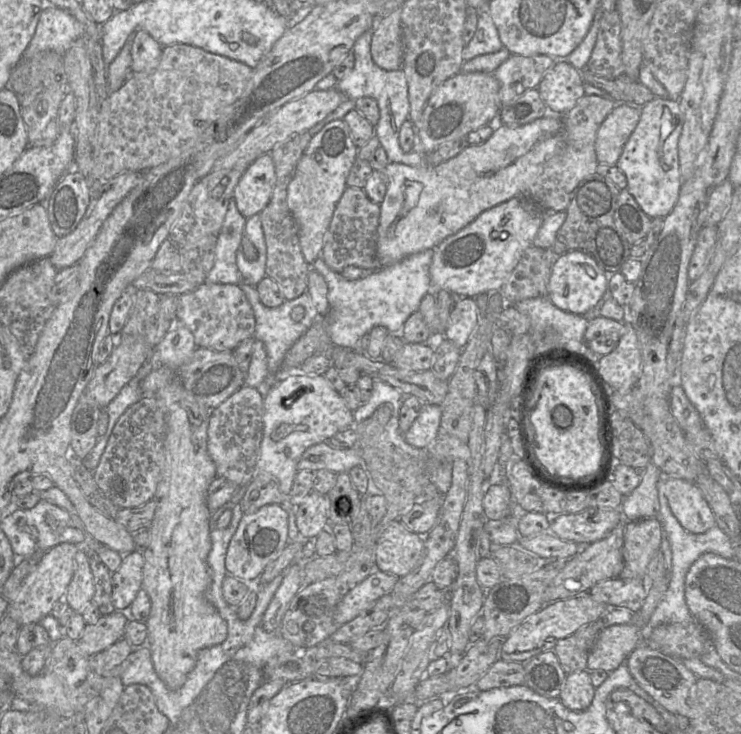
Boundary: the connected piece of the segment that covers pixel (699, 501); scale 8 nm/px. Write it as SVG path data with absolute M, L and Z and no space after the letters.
M664 476L664 491L672 513L686 531L700 534L716 525L713 511L694 482Z

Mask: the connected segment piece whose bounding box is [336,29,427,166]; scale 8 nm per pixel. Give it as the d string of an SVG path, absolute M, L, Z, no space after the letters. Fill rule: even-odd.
M373 29L364 32L354 43L352 52L355 64L349 74L337 82L336 88L346 98L356 100L360 97L370 97L377 101L379 120L374 126L375 136L379 139L387 154L389 162L402 163L409 166L420 166L426 163L426 156L418 150L405 153L399 144L399 130L404 121L409 118L410 103L408 98L408 84L404 72L401 70L387 71L378 67L372 60L370 45Z

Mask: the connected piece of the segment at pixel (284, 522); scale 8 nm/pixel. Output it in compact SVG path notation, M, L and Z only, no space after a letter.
M269 504L254 513L244 514L227 549L227 573L239 579L257 581L265 567L282 553L289 542L288 514L281 505Z

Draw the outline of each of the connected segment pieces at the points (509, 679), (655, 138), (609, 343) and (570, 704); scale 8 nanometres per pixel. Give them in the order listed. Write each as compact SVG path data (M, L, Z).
M499 658L475 683L474 688L479 691L488 691L523 684L524 664L504 661Z
M655 97L640 110L640 120L624 145L616 166L626 176L626 189L644 213L650 218L665 218L674 208L683 183L678 156L683 113L678 99L669 97Z
M597 315L588 316L585 343L599 356L610 353L618 344L624 328L623 321Z
M582 670L567 674L559 700L572 711L586 710L594 697L595 687L590 680L590 671Z

